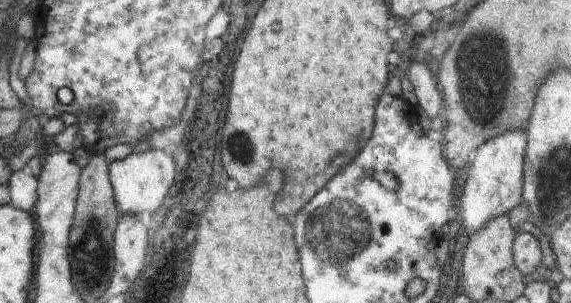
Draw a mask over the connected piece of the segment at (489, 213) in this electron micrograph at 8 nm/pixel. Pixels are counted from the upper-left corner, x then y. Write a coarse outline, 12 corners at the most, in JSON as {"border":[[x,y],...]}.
{"border":[[524,129],[471,155],[455,211],[467,238],[523,202]]}

